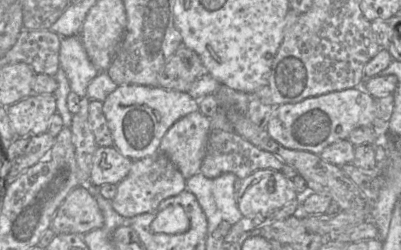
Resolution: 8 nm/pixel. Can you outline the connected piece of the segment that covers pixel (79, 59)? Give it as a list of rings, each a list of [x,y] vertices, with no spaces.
[[[78,35],[61,37],[59,61],[71,90],[84,98],[89,83],[100,72],[90,61]]]

